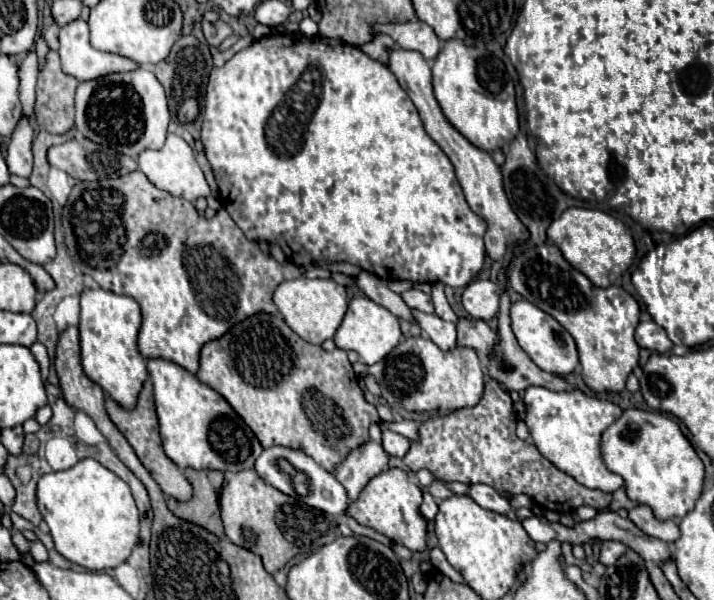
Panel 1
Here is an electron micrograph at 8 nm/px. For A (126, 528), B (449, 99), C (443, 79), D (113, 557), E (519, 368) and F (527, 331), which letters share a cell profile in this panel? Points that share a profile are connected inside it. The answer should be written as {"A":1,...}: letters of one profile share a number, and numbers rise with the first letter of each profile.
{"A":1,"B":2,"C":2,"D":1,"E":3,"F":4}

